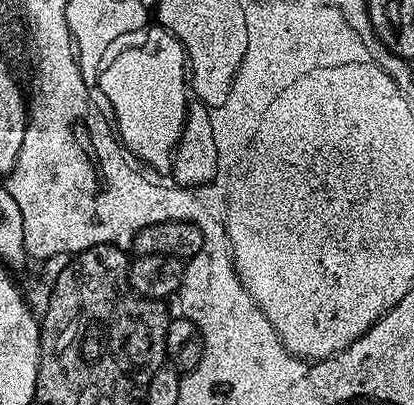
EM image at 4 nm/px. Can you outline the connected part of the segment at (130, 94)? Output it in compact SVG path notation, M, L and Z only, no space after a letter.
M147 25L137 32L126 33L125 36L118 37L105 55L98 78L98 88L100 87L101 93L108 98L108 103L112 106L111 114L114 116L118 138L131 154L133 151L153 172L158 173L167 167L166 158L156 159L158 127L154 117L172 115L172 144L174 144L177 132L180 131L183 90L187 84L184 47L165 27Z

